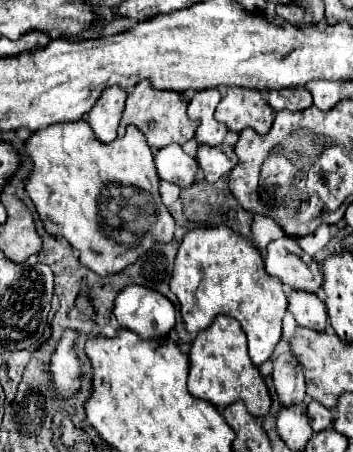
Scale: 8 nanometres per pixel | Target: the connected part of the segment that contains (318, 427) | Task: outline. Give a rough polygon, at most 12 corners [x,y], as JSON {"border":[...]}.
{"border":[[312,400],[308,422],[314,432],[332,424],[332,412]]}

